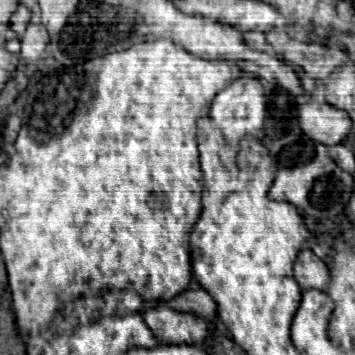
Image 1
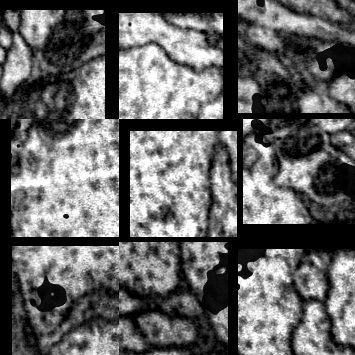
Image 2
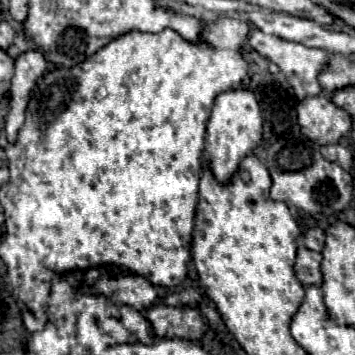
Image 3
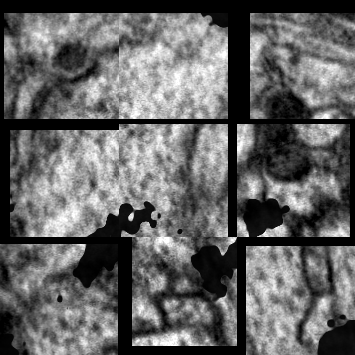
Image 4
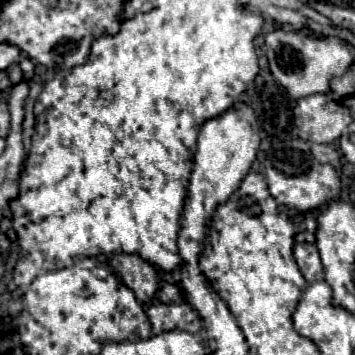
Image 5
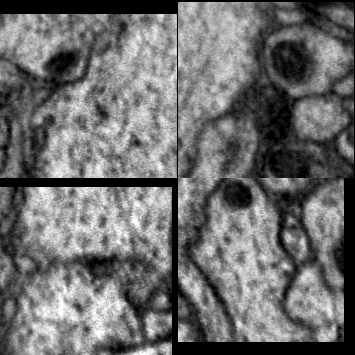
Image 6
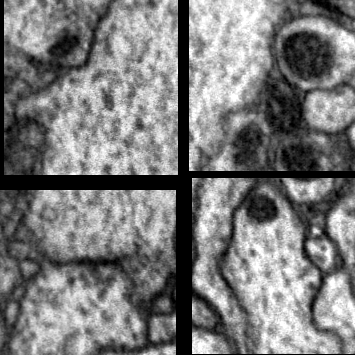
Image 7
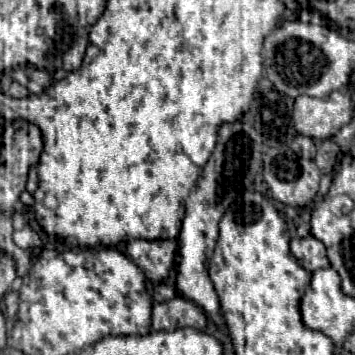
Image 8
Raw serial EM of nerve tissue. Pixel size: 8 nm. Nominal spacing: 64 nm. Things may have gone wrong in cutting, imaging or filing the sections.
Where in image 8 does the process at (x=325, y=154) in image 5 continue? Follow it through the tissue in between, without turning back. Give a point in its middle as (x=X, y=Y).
(x=305, y=147)

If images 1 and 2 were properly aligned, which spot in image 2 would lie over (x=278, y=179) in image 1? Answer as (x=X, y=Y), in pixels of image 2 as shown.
(x=283, y=166)

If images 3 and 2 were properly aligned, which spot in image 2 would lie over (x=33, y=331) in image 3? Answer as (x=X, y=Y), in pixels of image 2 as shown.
(x=44, y=340)

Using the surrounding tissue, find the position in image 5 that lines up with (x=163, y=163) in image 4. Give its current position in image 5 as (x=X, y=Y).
(x=172, y=158)

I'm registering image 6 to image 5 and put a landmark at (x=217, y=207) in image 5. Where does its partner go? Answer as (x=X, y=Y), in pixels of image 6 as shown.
(x=205, y=194)

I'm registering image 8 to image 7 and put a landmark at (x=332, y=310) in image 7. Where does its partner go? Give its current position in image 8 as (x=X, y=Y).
(x=318, y=312)

